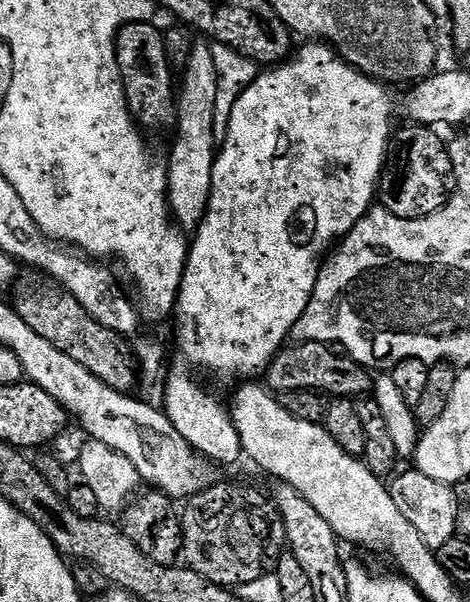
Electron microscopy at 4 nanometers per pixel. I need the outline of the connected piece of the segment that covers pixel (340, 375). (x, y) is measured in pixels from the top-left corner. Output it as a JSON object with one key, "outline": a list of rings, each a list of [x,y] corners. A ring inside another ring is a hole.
{"outline":[[[316,340],[295,342],[284,347],[266,369],[266,376],[266,387],[275,394],[310,388],[312,392],[331,398],[360,398],[373,388],[373,376],[368,369],[332,345],[319,344]]]}

